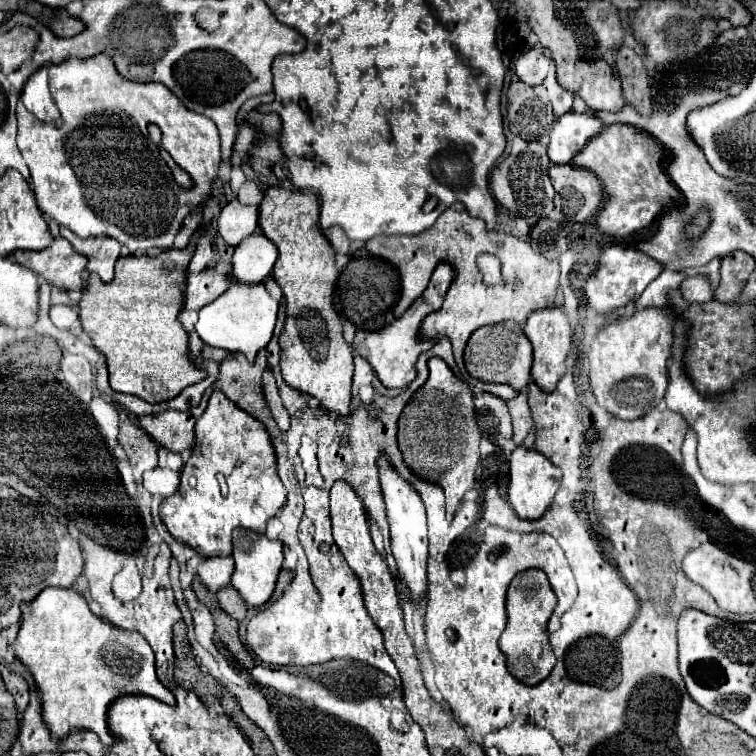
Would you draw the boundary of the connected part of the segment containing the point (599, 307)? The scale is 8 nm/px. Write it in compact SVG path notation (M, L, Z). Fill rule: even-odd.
M606 246L604 252L600 254L594 274L588 278L588 282L584 286L586 302L598 314L610 314L618 308L628 306L630 302L634 302L642 294L642 290L648 286L648 282L652 282L662 270L664 270L664 266L660 262L656 262L654 258L646 256L640 250L632 250L632 248L624 248L624 246Z

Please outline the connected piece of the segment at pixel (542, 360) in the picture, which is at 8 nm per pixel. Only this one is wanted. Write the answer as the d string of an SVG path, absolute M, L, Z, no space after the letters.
M544 308L538 312L532 312L530 318L526 320L524 334L534 346L534 362L532 362L532 380L544 390L544 392L554 392L558 380L566 374L566 356L570 352L572 344L572 332L570 332L570 322L568 316L560 308Z

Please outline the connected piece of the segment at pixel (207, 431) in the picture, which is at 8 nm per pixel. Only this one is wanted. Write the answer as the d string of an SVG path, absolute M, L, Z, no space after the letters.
M218 388L212 392L204 414L196 422L196 444L192 448L190 460L184 464L180 488L174 496L174 505L164 501L160 506L160 513L166 516L168 532L192 546L202 556L228 556L232 554L232 540L230 534L234 528L248 528L254 532L264 532L266 522L278 514L278 510L286 502L286 488L276 472L276 452L262 422L250 418L248 412L238 410Z

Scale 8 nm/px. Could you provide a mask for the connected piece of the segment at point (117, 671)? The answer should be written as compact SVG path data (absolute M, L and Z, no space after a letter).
M44 588L32 602L22 604L20 632L12 642L12 648L36 680L42 698L42 720L56 738L64 738L72 730L92 730L98 734L104 746L116 744L116 736L108 730L108 706L126 694L144 694L176 706L174 694L156 676L154 652L148 642L138 632L122 630L102 622L92 614L84 596L74 588Z

